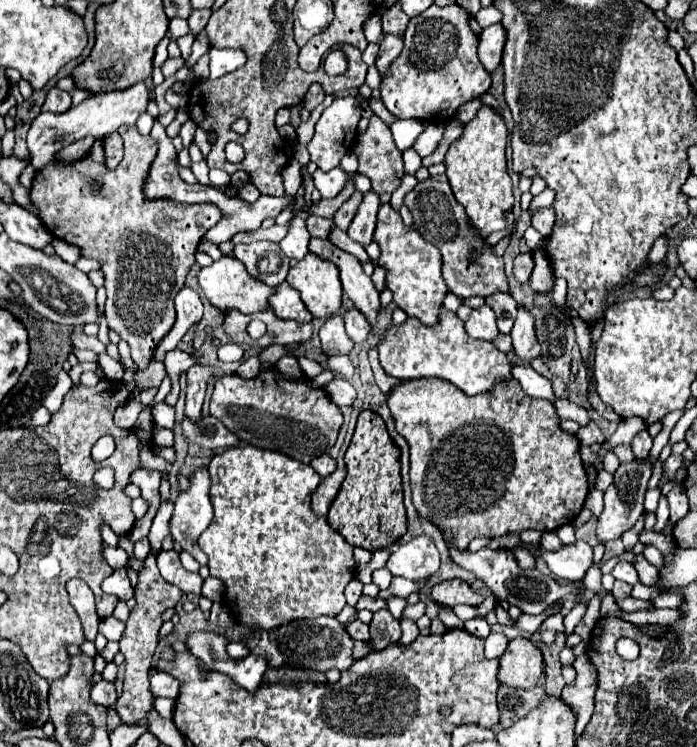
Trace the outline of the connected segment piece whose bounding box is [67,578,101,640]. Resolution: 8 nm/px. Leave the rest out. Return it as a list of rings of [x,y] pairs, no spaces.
[[[79,578],[67,582],[67,592],[71,598],[71,606],[81,618],[87,640],[95,640],[99,634],[99,620],[101,620],[95,610],[95,594],[91,594],[91,588]]]

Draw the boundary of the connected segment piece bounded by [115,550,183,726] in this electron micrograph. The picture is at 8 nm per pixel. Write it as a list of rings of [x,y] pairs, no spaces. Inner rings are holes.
[[[149,552],[149,556],[143,562],[143,570],[139,572],[139,580],[135,586],[135,600],[137,606],[131,610],[129,620],[125,622],[125,632],[119,640],[121,652],[125,656],[125,682],[123,682],[123,692],[115,702],[115,710],[121,718],[123,724],[127,726],[139,726],[143,722],[147,722],[149,712],[153,710],[153,702],[155,696],[151,692],[151,682],[149,682],[149,670],[151,670],[151,658],[153,652],[159,644],[157,638],[157,630],[163,624],[161,622],[161,612],[173,604],[177,604],[183,596],[183,592],[177,586],[171,586],[169,582],[163,582],[159,570],[157,570],[157,552]]]

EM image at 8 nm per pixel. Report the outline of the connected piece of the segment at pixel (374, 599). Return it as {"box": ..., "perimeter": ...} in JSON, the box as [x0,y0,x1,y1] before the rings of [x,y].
{"box":[357,594,385,612],"perimeter":[[[363,594],[357,602],[357,610],[361,610],[361,608],[369,608],[371,612],[375,612],[379,608],[385,608],[385,600],[381,600],[379,596],[365,596]]]}

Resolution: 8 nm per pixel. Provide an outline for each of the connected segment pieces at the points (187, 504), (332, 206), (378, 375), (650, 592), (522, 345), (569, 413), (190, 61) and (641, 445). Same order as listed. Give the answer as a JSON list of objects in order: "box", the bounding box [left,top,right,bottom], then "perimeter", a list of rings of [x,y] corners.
[{"box":[171,466,213,566],"perimeter":[[[201,466],[193,472],[189,488],[179,492],[171,518],[173,540],[201,566],[207,566],[207,554],[197,546],[197,538],[211,524],[213,518],[209,488],[211,478],[207,474],[207,466]]]},{"box":[311,184,355,218],"perimeter":[[[349,184],[337,198],[331,198],[331,200],[321,198],[319,202],[315,202],[315,204],[311,206],[311,214],[315,214],[315,216],[323,216],[323,218],[333,218],[333,214],[339,210],[339,206],[341,206],[353,192],[355,192],[355,188]]]},{"box":[369,348,399,394],"perimeter":[[[371,348],[371,350],[369,350],[369,362],[371,362],[373,374],[375,374],[375,382],[377,382],[377,386],[379,386],[385,394],[389,394],[389,390],[391,390],[399,380],[393,378],[393,376],[387,376],[387,374],[385,374],[385,370],[383,370],[383,366],[381,366],[381,362],[379,362],[377,348]]]},{"box":[631,582,661,600],"perimeter":[[[637,582],[633,586],[633,590],[631,590],[631,596],[633,598],[641,598],[641,600],[651,600],[651,598],[655,598],[661,594],[657,588],[646,586],[645,584],[641,584],[641,582]]]},{"box":[511,306,541,360],"perimeter":[[[519,306],[519,314],[517,314],[511,336],[513,336],[513,352],[519,360],[533,360],[541,354],[539,342],[535,338],[533,316],[523,306]]]},{"box":[555,398,589,426],"perimeter":[[[557,398],[555,400],[555,410],[557,410],[559,422],[563,422],[563,420],[575,420],[581,426],[585,426],[589,422],[587,410],[581,408],[581,406],[577,406],[577,404],[573,404],[573,402],[569,402],[567,398]]]},{"box":[185,30,209,68],"perimeter":[[[205,30],[195,38],[195,42],[193,42],[193,50],[191,50],[191,54],[189,54],[189,58],[185,60],[185,66],[187,68],[193,68],[193,64],[203,56],[203,54],[207,54],[209,52],[209,40],[207,40],[207,34],[205,34]]]},{"box":[631,430,653,460],"perimeter":[[[647,430],[639,432],[639,434],[633,438],[633,442],[631,442],[631,448],[633,448],[633,454],[635,454],[635,458],[641,458],[641,460],[645,460],[645,458],[649,456],[651,444],[653,444],[653,438],[649,436],[649,432],[647,432]]]}]

